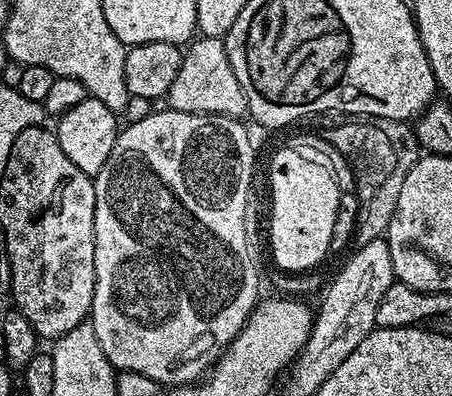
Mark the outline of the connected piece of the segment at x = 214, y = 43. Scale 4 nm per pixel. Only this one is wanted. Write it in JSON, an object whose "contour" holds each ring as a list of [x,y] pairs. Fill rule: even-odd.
{"contour":[[[197,37],[184,48],[179,73],[175,73],[175,81],[171,81],[167,103],[172,110],[183,113],[229,115],[233,119],[241,119],[246,114],[245,94],[239,85],[239,77],[235,77],[235,69],[231,69],[231,61],[227,61],[227,49],[222,40]]]}

